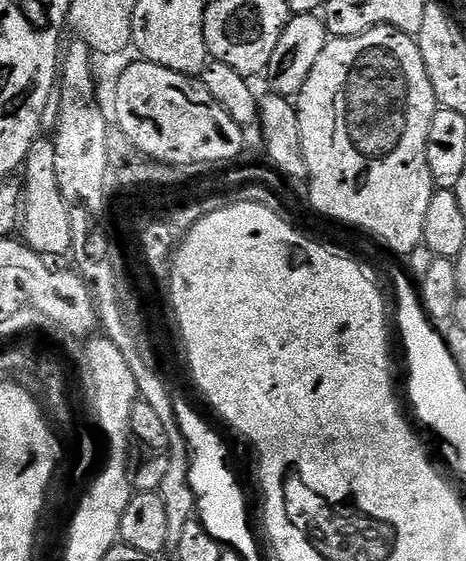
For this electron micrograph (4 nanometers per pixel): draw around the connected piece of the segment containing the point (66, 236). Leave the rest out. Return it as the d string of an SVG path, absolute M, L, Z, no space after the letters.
M41 137L30 145L30 153L24 158L22 168L22 239L32 250L45 257L64 255L74 247L74 220L59 191L54 171L55 145L48 137Z

